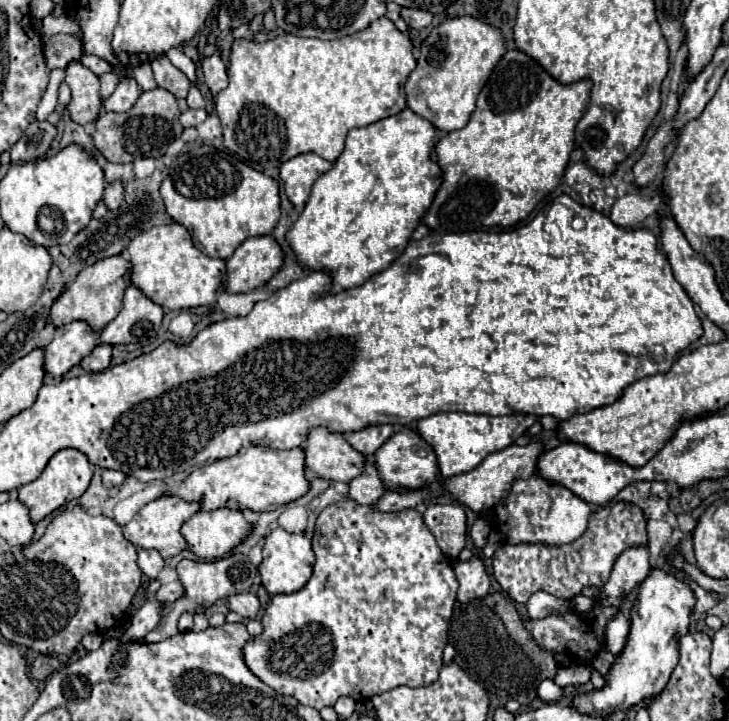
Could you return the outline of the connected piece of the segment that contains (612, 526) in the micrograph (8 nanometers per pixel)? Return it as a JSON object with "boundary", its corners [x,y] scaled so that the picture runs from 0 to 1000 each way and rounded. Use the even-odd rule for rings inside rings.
{"boundary":[[[844,696],[816,707],[805,735],[781,755],[690,755],[676,768],[676,799],[706,835],[720,838],[726,827],[739,818],[783,832],[805,813],[824,816],[835,804],[838,788],[855,763],[888,755],[885,724],[882,710],[871,699]]]}

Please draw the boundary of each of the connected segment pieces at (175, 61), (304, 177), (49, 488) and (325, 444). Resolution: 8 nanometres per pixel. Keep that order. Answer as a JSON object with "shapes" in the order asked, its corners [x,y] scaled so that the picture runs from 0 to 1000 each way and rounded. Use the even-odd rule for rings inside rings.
{"shapes":[[[[237,67],[237,69],[232,69],[229,72],[229,80],[235,83],[235,89],[240,92],[240,94],[246,94],[248,100],[254,100],[257,103],[257,108],[262,111],[262,114],[267,114],[270,111],[270,105],[267,105],[267,89],[265,89],[265,83],[259,83],[246,67]]],[[[432,211],[410,214],[385,230],[385,250],[391,252],[391,269],[407,291],[416,291],[424,277],[429,252],[446,241],[457,227]]],[[[81,624],[64,644],[64,649],[56,655],[56,660],[34,674],[26,677],[26,693],[40,705],[40,716],[43,716],[43,724],[53,724],[59,721],[62,716],[67,716],[73,707],[84,705],[89,696],[97,696],[103,691],[108,691],[122,669],[125,669],[125,660],[128,660],[128,646],[122,644],[119,632],[111,630],[108,624]]],[[[429,594],[416,616],[421,630],[421,649],[446,666],[481,669],[501,652],[501,630],[490,627],[473,602],[451,599],[449,594]]]]}

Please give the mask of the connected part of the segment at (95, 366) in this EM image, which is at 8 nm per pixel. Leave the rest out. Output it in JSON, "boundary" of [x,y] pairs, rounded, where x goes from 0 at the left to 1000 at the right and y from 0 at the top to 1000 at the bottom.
{"boundary":[[[136,477],[136,480],[130,480],[130,485],[122,494],[117,494],[111,499],[108,508],[117,516],[139,516],[139,513],[150,510],[150,505],[152,505],[152,480],[150,477]]]}

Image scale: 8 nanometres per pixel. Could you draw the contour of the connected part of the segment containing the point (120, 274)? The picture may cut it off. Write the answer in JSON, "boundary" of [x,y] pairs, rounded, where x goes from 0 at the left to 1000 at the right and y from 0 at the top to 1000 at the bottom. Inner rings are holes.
{"boundary":[[[169,352],[150,355],[144,361],[136,361],[128,369],[117,372],[106,383],[106,388],[97,391],[86,402],[86,408],[73,419],[70,447],[75,452],[86,452],[86,449],[100,447],[100,444],[119,444],[128,458],[139,458],[166,430],[166,411],[169,411],[171,399],[177,397],[177,377],[180,377],[180,366]]]}

